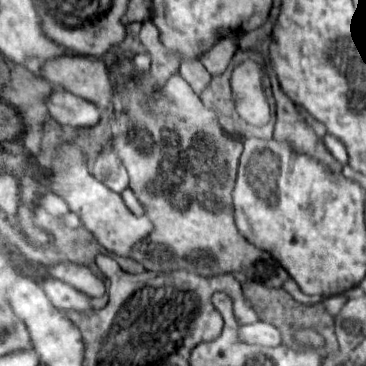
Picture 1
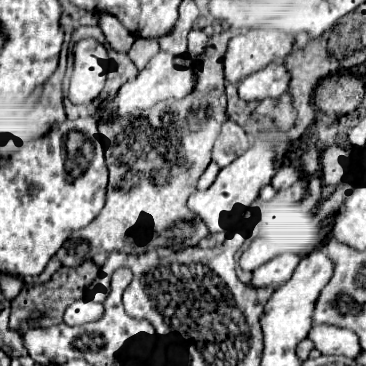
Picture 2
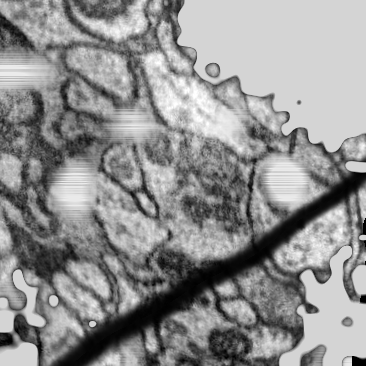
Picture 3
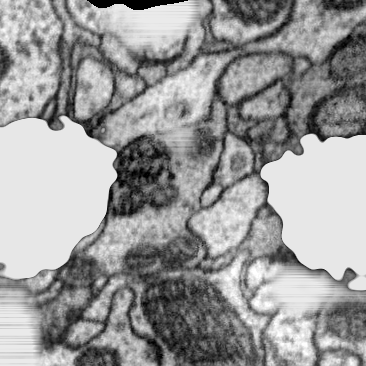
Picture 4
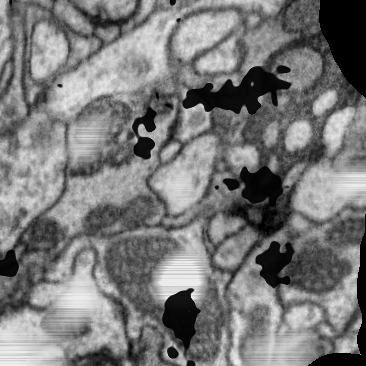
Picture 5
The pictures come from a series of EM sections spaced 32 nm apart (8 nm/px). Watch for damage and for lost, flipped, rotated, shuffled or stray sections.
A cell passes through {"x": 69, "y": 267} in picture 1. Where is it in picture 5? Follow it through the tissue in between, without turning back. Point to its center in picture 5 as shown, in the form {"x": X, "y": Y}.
{"x": 222, "y": 224}

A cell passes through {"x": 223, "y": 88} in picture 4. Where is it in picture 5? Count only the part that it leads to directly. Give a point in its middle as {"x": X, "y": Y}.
{"x": 201, "y": 32}

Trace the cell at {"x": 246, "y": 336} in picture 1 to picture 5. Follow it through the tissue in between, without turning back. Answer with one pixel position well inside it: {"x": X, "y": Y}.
{"x": 40, "y": 296}

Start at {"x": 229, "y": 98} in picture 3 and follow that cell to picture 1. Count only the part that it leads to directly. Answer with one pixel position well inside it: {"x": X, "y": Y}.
{"x": 218, "y": 96}

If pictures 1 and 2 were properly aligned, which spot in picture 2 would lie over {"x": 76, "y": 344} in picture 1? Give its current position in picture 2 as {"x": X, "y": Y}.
{"x": 270, "y": 317}

